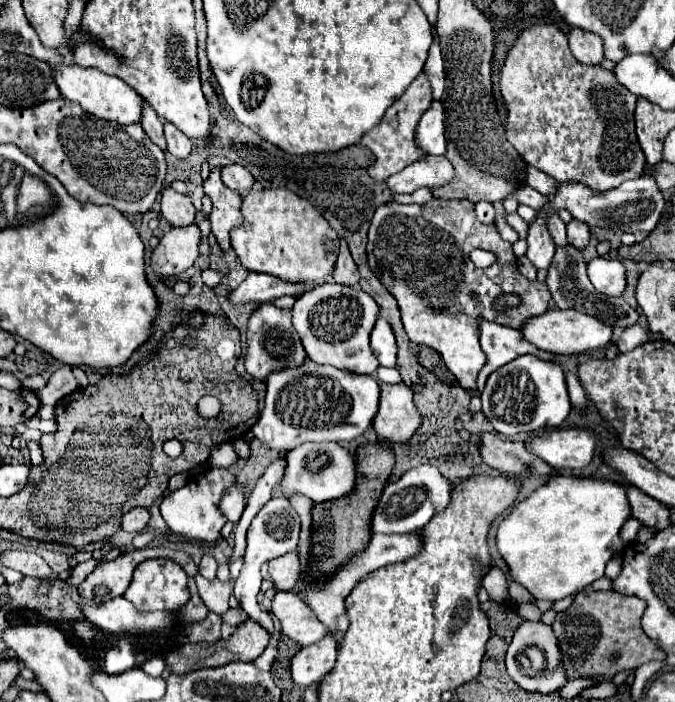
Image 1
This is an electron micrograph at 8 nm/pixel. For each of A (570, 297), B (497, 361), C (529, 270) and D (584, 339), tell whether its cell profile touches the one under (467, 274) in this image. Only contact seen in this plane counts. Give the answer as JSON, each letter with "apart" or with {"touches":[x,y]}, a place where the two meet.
{"A":{"touches":[550,293]},"B":{"touches":[480,344]},"C":{"touches":[522,273]},"D":{"touches":[535,315]}}

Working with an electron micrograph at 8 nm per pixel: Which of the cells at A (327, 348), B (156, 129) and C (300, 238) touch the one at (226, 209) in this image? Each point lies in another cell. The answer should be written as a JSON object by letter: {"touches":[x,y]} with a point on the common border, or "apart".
{"A":"apart","B":"apart","C":{"touches":[240,224]}}

